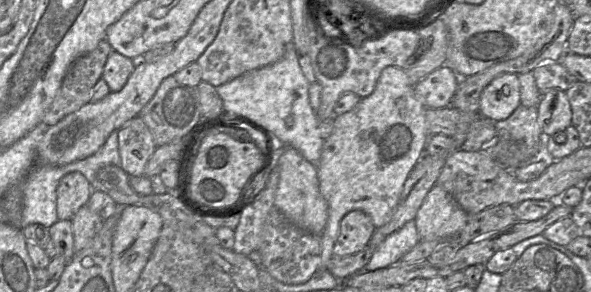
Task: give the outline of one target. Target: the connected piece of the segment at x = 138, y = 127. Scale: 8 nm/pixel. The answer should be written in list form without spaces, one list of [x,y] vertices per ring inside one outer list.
[[[138,116],[118,130],[121,167],[129,176],[143,176],[157,145],[148,126]]]

